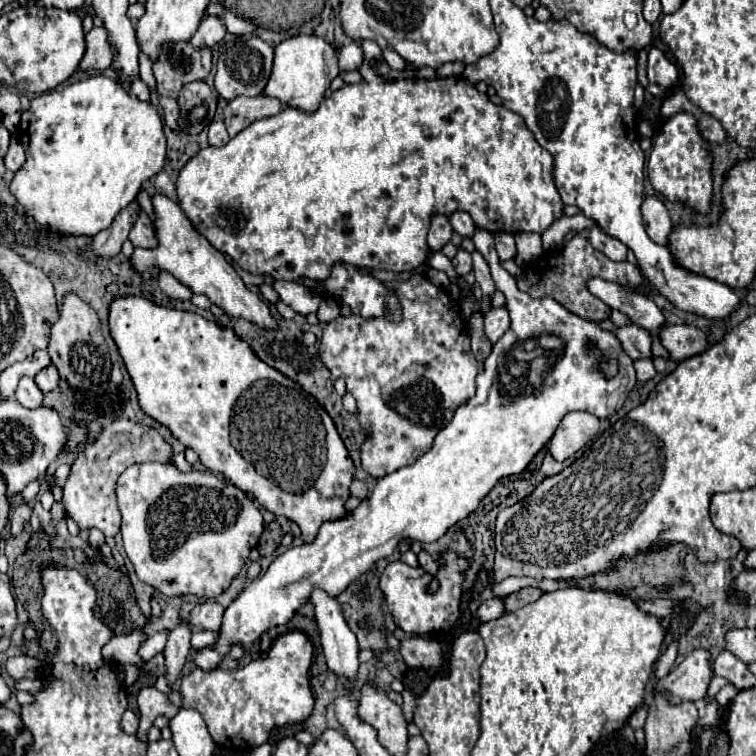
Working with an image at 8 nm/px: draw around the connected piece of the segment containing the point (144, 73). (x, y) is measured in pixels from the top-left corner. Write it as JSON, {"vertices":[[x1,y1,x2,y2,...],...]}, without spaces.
{"vertices":[[139,53,139,75,141,79,153,89,155,87,155,77,153,77,153,71,151,71,151,59,145,57,145,53]]}

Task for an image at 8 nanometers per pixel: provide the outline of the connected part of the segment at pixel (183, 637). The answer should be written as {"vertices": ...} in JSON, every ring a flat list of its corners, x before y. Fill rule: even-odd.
{"vertices":[[179,621,177,627,169,633,169,639,167,639,167,645,163,651,169,685,179,677,189,651,191,651,191,627,189,627,189,623]]}

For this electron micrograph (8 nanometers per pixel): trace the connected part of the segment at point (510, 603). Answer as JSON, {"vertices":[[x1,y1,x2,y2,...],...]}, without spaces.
{"vertices":[[521,589,521,591,505,597,505,607,507,607,507,611,515,611,515,609,527,605,527,603,537,601,539,595,541,595,539,589]]}

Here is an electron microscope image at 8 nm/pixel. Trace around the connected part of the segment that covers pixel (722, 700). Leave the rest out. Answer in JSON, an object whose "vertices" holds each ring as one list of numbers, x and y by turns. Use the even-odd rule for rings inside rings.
{"vertices":[[727,683,727,685,721,687,721,691,717,693,717,703,719,703,721,707,729,707,735,695,737,695,737,689,735,689,731,683]]}

